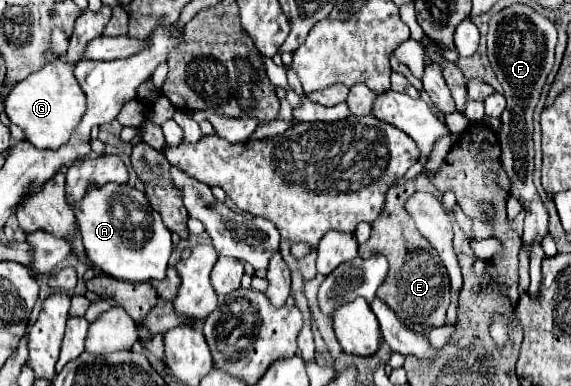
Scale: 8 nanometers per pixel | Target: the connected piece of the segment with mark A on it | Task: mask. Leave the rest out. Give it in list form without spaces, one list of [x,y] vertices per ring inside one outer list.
[[[105,184],[101,190],[89,190],[75,206],[85,254],[97,270],[117,280],[147,282],[163,280],[171,256],[171,232],[161,222],[159,212],[151,208],[145,194],[129,184]]]

